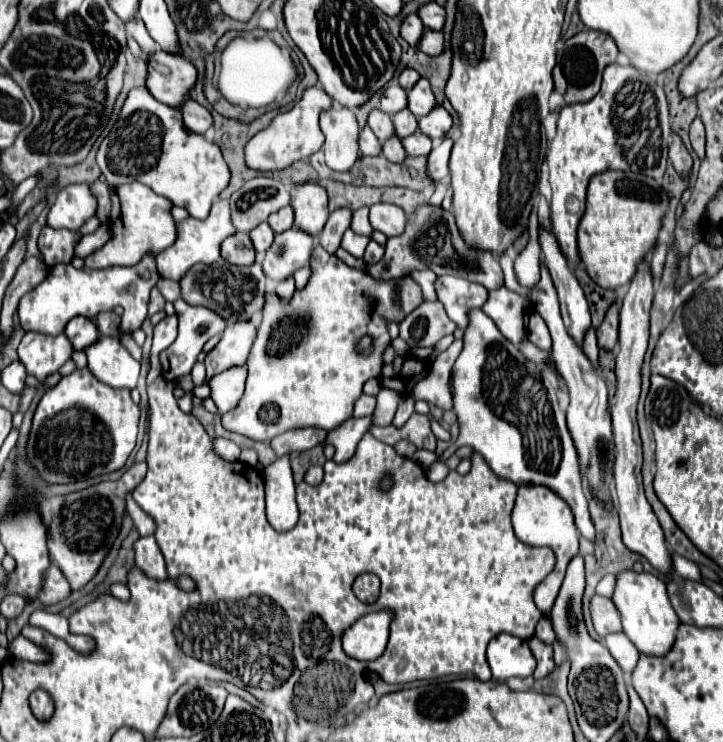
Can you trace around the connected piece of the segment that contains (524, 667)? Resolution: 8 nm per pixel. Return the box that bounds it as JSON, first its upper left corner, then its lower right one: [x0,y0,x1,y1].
[487,638,537,682]

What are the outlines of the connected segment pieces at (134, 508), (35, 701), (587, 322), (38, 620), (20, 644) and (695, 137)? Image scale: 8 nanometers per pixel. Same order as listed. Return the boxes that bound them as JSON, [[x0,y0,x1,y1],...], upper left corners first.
[[126,493,155,537],[29,690,55,720],[539,226,591,344],[29,610,69,638],[9,636,51,663],[689,118,705,158]]

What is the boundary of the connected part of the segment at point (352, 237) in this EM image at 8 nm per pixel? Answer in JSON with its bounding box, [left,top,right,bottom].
[341,230,369,258]

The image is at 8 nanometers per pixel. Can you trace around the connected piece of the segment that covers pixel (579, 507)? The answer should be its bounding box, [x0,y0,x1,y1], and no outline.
[439,310,595,542]

